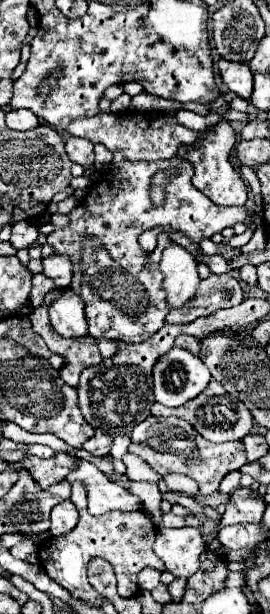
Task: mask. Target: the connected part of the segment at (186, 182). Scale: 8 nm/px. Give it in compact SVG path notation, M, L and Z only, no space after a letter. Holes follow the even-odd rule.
M115 152L111 168L99 176L89 188L87 198L69 214L69 226L47 236L55 254L65 254L73 262L71 290L85 300L87 326L93 338L139 344L149 340L165 324L169 304L157 268L161 252L171 238L159 234L155 252L147 256L137 242L141 232L155 226L169 226L181 230L199 244L203 238L211 238L215 232L221 232L235 222L245 222L245 208L219 208L217 204L211 204L203 192L191 188L191 176L191 164L179 156L169 162L127 162ZM159 170L173 170L173 186L167 188L165 204L153 206L149 188L151 176Z

